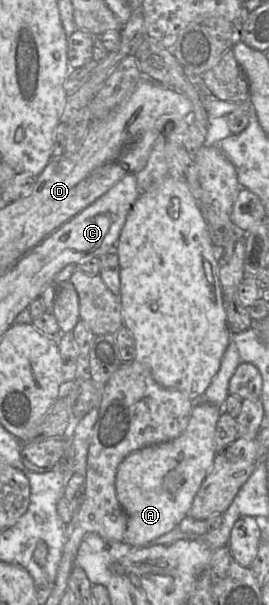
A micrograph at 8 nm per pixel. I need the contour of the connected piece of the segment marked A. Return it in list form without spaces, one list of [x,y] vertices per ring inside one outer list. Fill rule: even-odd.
[[[211,403],[194,404],[187,427],[177,438],[131,452],[120,463],[115,480],[118,501],[127,515],[124,542],[144,547],[178,528],[211,471],[216,456],[215,431],[222,408]]]

